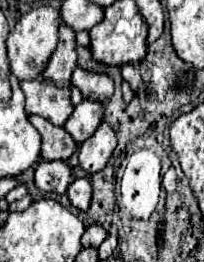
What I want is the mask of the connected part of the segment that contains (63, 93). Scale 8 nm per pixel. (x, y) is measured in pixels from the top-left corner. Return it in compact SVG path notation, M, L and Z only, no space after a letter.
M44 74L36 76L36 80L20 82L20 88L26 96L26 114L38 114L50 120L54 126L64 126L68 116L74 112L74 104L70 102L72 84L60 88L52 84L52 80L44 78Z

